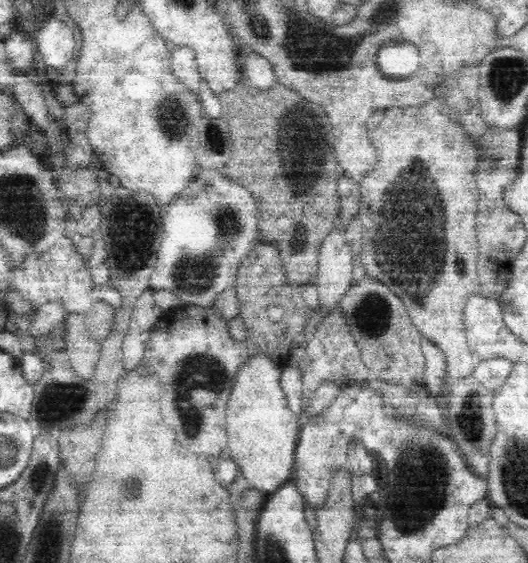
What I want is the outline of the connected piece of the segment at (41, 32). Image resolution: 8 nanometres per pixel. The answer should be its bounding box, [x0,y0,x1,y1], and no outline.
[35,18,76,69]

